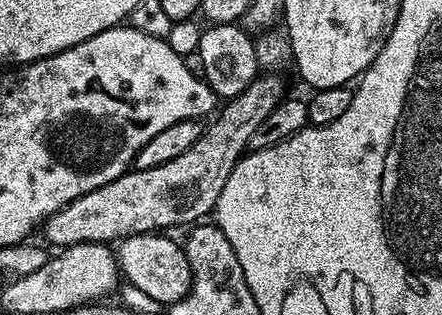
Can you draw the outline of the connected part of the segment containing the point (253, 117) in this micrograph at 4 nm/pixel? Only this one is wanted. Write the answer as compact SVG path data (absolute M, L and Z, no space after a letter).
M260 74L244 91L226 100L210 120L212 123L208 122L204 126L201 137L197 137L197 141L193 141L193 145L189 145L189 149L185 149L181 157L173 157L173 161L165 161L165 165L157 165L153 169L140 171L129 169L121 177L109 181L109 185L101 185L101 189L93 189L93 193L85 193L77 197L77 201L69 201L69 205L50 215L42 224L41 232L43 231L44 237L55 246L55 249L72 247L78 243L111 245L130 235L150 235L167 229L163 227L179 227L182 223L195 225L206 220L214 212L217 197L221 197L221 189L225 189L225 181L229 181L229 173L233 173L239 160L250 148L253 132L259 128L261 121L265 121L265 117L269 117L269 113L273 113L273 109L285 97L283 83L275 75L278 74Z

